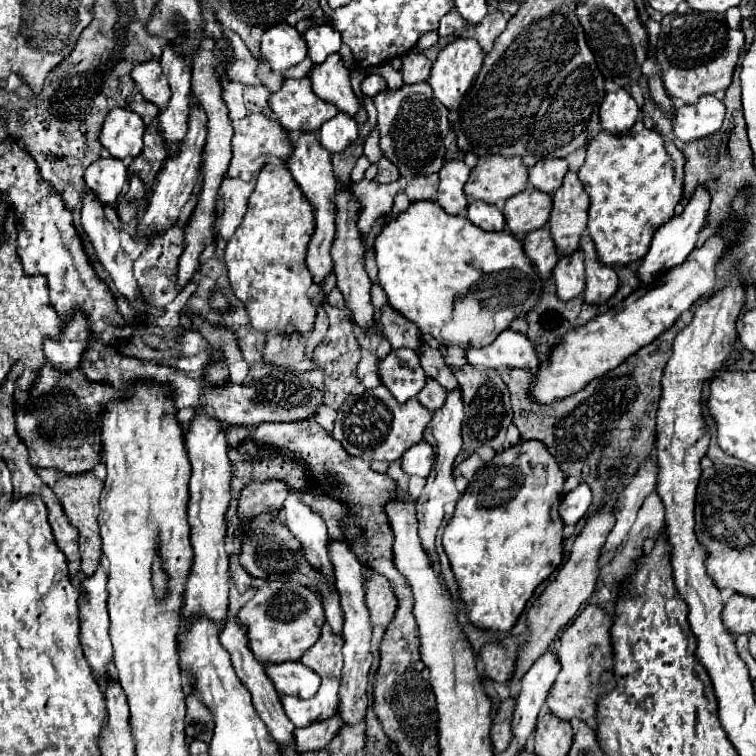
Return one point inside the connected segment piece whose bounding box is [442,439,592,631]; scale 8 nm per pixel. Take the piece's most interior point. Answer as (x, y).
(504, 539)

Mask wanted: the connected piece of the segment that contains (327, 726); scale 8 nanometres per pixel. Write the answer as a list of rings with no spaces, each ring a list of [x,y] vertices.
[[[332,717],[328,721],[316,721],[310,723],[308,727],[302,729],[294,729],[294,743],[296,743],[296,751],[304,753],[304,751],[318,751],[324,749],[328,745],[328,741],[336,735],[336,731],[342,727],[340,717]]]

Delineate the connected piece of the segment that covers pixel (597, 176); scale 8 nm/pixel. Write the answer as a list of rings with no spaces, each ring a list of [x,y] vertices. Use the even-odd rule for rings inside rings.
[[[618,89],[606,93],[598,109],[600,125],[606,131],[600,131],[590,139],[586,161],[578,171],[578,177],[590,195],[588,231],[596,245],[598,259],[604,265],[628,265],[644,257],[652,235],[674,215],[674,207],[682,197],[682,179],[674,173],[674,163],[662,135],[644,127],[642,121],[636,121],[638,113],[640,107],[628,91]]]

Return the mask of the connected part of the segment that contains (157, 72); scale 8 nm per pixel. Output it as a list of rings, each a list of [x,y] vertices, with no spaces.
[[[144,61],[132,69],[132,81],[142,97],[154,103],[158,109],[164,109],[170,101],[170,87],[160,69],[158,61]]]

